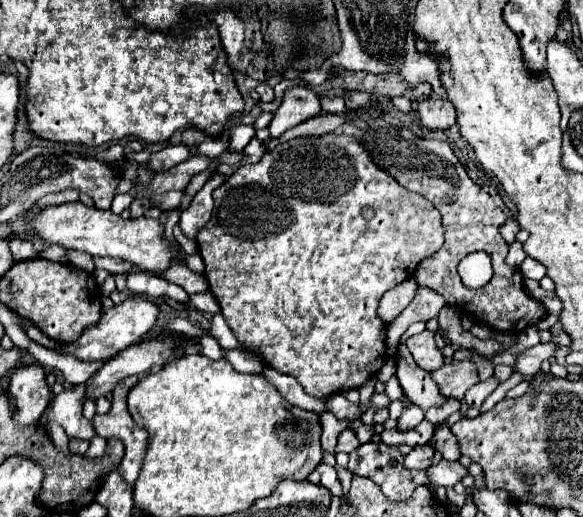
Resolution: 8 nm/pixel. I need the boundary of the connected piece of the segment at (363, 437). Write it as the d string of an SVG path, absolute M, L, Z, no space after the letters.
M355 420L351 422L349 428L356 431L356 436L361 444L369 442L374 434L374 424L362 424L361 420Z

